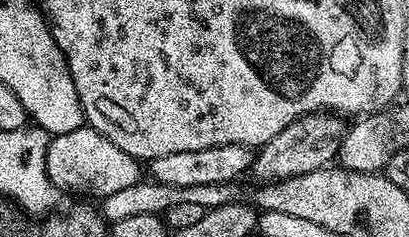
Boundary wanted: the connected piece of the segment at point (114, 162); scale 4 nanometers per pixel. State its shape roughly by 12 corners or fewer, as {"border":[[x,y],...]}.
{"border":[[89,126],[53,137],[50,181],[63,193],[116,194],[143,165]]}

